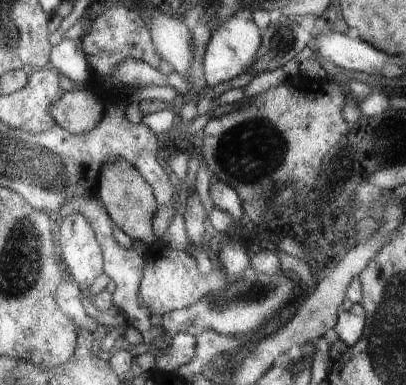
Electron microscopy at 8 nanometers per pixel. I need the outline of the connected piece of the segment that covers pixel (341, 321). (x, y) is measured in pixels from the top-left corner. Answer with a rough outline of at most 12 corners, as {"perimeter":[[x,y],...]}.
{"perimeter":[[361,302],[344,306],[332,329],[350,347],[366,323]]}

